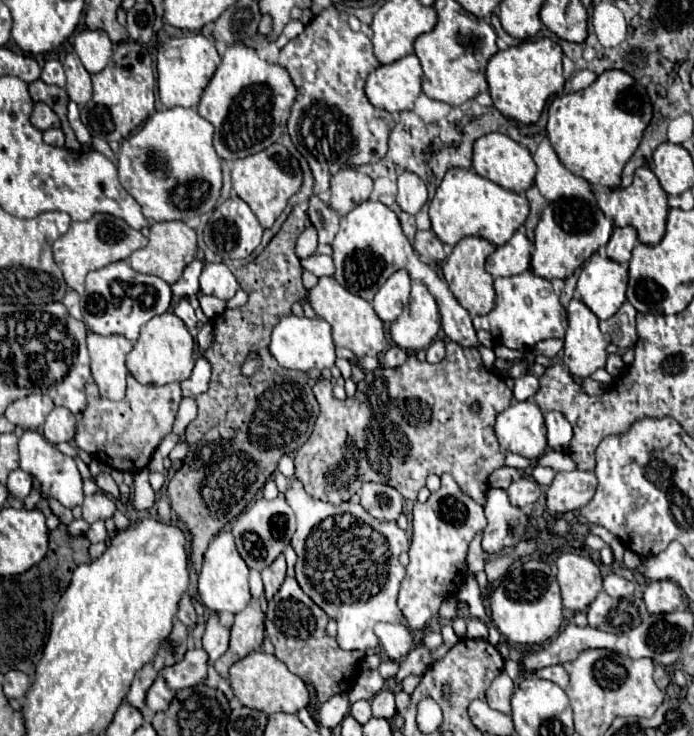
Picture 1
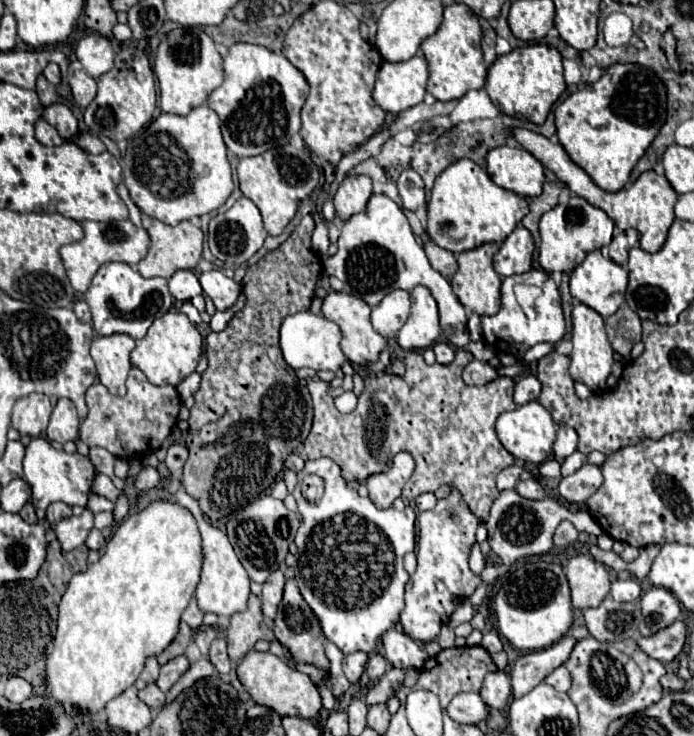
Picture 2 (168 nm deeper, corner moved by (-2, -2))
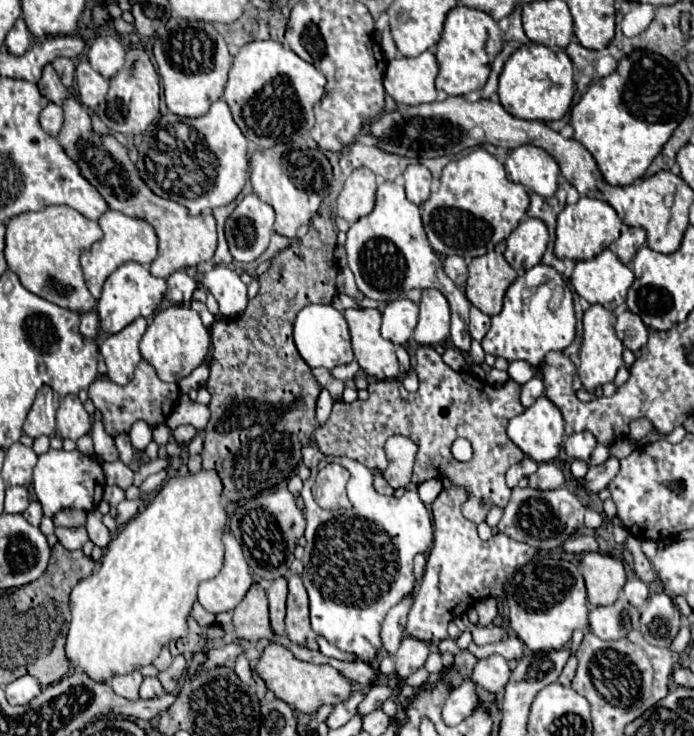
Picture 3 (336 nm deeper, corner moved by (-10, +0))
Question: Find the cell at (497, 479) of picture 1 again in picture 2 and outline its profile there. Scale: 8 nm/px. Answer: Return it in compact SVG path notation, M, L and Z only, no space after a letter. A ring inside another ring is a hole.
M519 463L503 469L503 471L497 475L497 489L499 489L499 491L513 489L515 483L517 483L517 479L519 479L519 475L521 475L521 471L523 471L523 467L521 467Z

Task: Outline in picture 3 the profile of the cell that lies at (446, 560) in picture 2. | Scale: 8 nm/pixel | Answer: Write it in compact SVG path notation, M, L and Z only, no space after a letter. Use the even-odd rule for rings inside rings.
M455 485L441 491L433 503L433 549L427 557L425 575L413 593L413 605L407 619L407 633L421 641L437 643L447 639L447 625L453 617L467 613L481 597L501 597L507 575L523 567L537 553L537 549L511 541L501 533L489 541L481 541L477 525L461 515L461 503L463 489L455 489Z

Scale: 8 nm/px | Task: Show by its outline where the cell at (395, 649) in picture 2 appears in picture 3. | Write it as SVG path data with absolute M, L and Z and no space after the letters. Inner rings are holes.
M405 637L395 655L397 675L405 679L407 675L417 671L427 661L427 655L429 655L429 647L425 641L419 641L415 637Z

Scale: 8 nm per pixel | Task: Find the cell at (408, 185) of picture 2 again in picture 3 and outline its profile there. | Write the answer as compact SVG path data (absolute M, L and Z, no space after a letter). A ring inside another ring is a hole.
M421 163L409 165L403 173L403 179L405 179L407 199L413 201L415 205L423 205L429 199L429 185L431 185L429 169Z

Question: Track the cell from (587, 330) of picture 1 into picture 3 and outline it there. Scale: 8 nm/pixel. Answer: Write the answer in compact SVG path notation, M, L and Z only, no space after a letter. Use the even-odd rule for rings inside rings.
M591 305L587 311L585 311L585 317L583 317L583 345L581 345L581 351L579 351L579 369L577 369L577 375L583 383L583 389L593 393L597 387L609 383L615 379L615 373L617 369L623 365L623 343L617 339L615 335L615 315L605 309L603 305Z

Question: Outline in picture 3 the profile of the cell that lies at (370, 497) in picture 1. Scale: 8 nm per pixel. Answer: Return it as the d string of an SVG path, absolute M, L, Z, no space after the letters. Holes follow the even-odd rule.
M389 437L385 443L385 453L387 453L387 469L383 471L383 477L393 489L409 487L411 483L411 471L417 455L417 445L409 437Z

